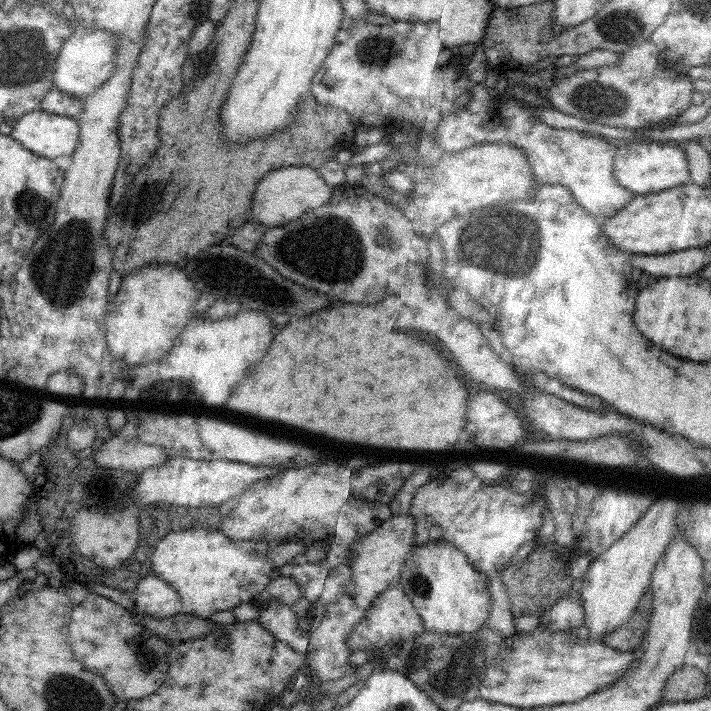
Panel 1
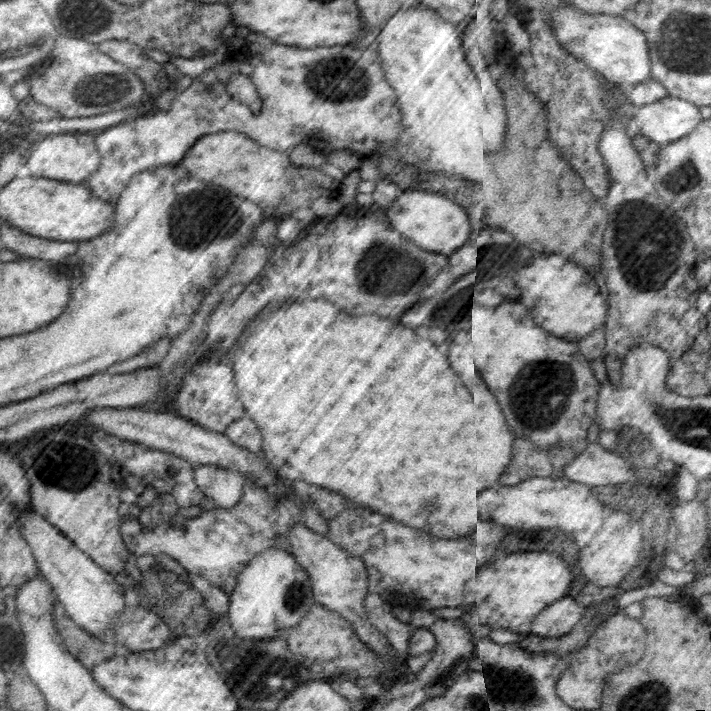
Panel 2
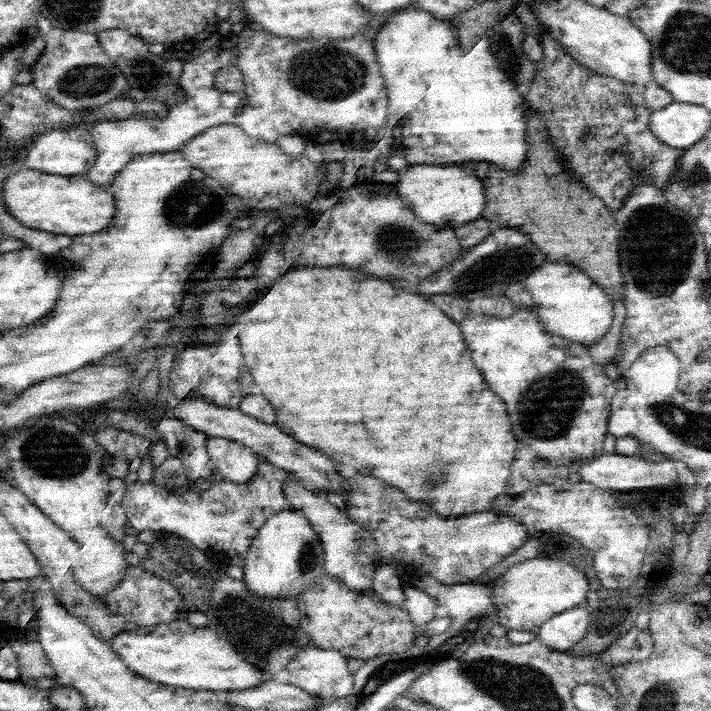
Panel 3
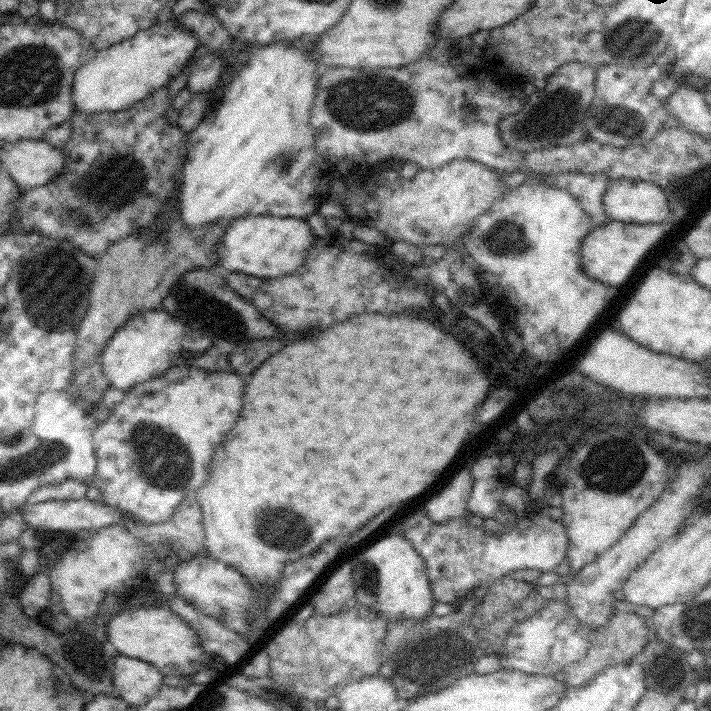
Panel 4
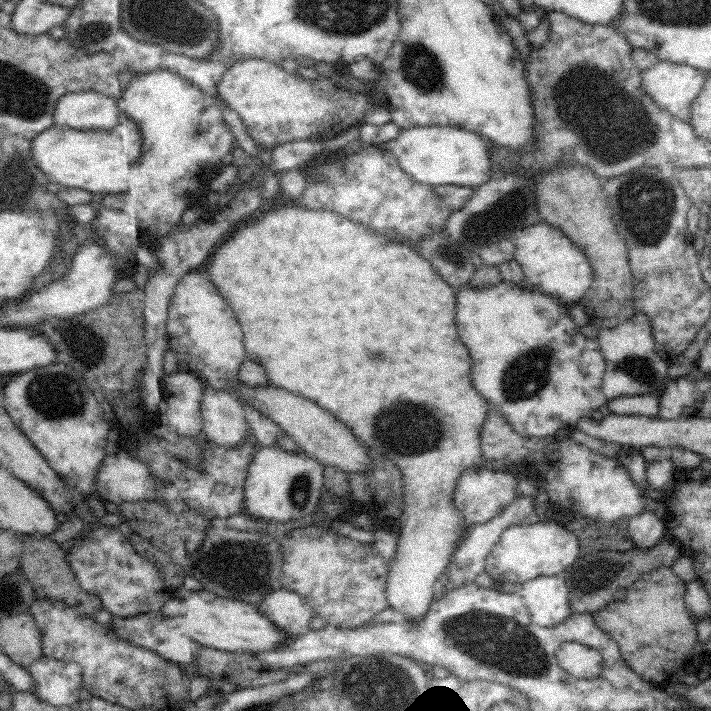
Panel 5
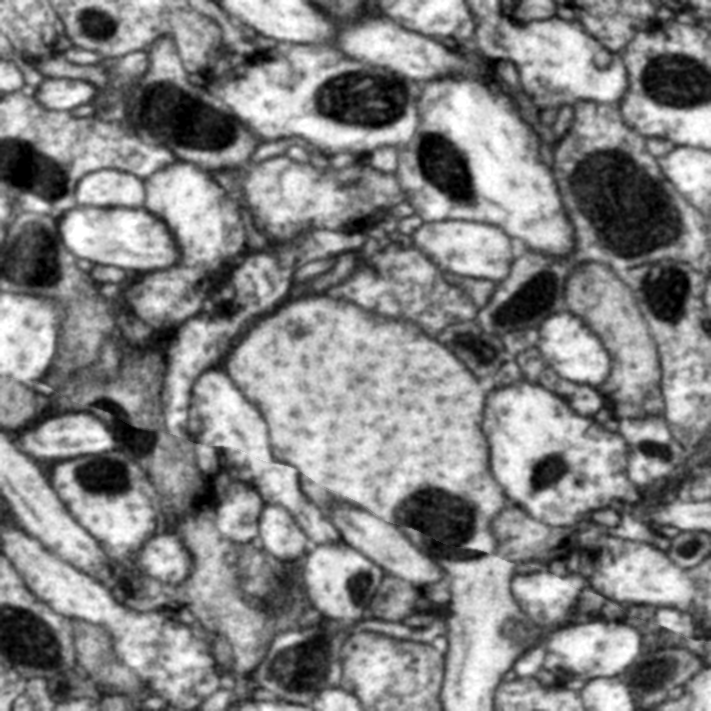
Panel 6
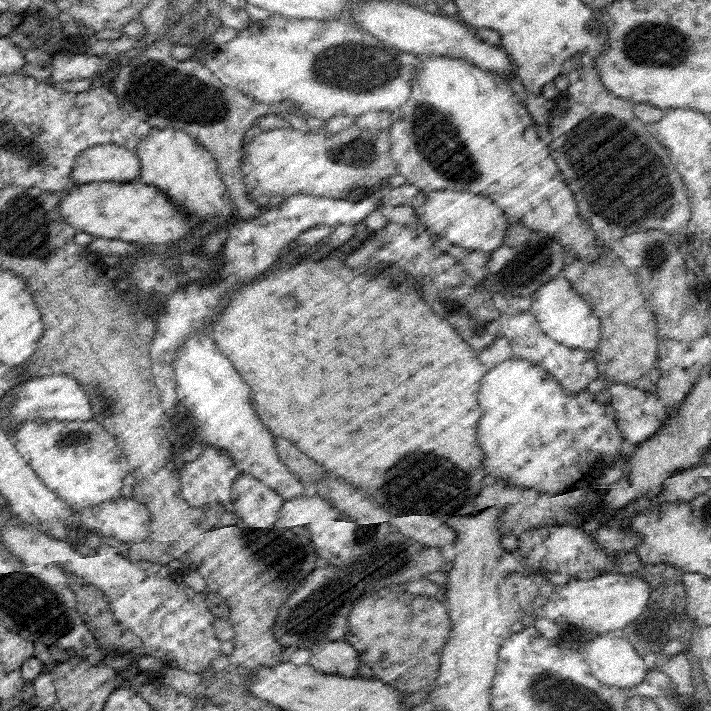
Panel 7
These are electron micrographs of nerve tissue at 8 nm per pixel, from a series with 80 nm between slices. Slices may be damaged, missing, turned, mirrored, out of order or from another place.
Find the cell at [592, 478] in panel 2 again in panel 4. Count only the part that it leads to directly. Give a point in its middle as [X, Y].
[63, 516]

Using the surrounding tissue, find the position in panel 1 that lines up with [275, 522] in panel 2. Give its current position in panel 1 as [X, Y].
[435, 502]

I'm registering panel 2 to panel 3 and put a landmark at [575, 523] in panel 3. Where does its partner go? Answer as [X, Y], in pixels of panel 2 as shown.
[565, 517]

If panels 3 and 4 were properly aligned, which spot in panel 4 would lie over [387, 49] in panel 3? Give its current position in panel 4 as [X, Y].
[312, 77]

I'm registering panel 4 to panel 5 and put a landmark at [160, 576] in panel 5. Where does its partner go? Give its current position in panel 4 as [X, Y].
[507, 639]

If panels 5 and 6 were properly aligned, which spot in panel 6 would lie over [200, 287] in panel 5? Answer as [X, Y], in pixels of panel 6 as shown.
[222, 387]

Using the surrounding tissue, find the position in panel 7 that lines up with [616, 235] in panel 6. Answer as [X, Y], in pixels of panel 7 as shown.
[606, 203]

